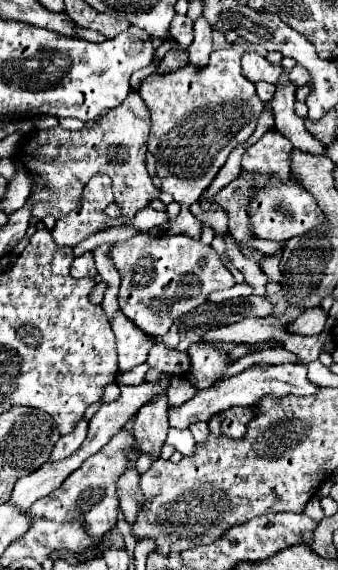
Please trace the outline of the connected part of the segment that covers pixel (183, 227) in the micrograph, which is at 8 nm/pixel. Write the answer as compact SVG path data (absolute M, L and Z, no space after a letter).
M233 45L223 51L213 51L209 65L203 69L185 65L167 75L149 75L141 83L139 95L149 107L153 123L149 149L157 161L161 191L171 193L181 205L179 217L171 223L169 231L165 231L167 237L201 237L201 223L191 215L189 207L197 203L201 193L215 179L229 153L255 131L263 107L255 93L255 85L241 73L243 53L243 47Z

